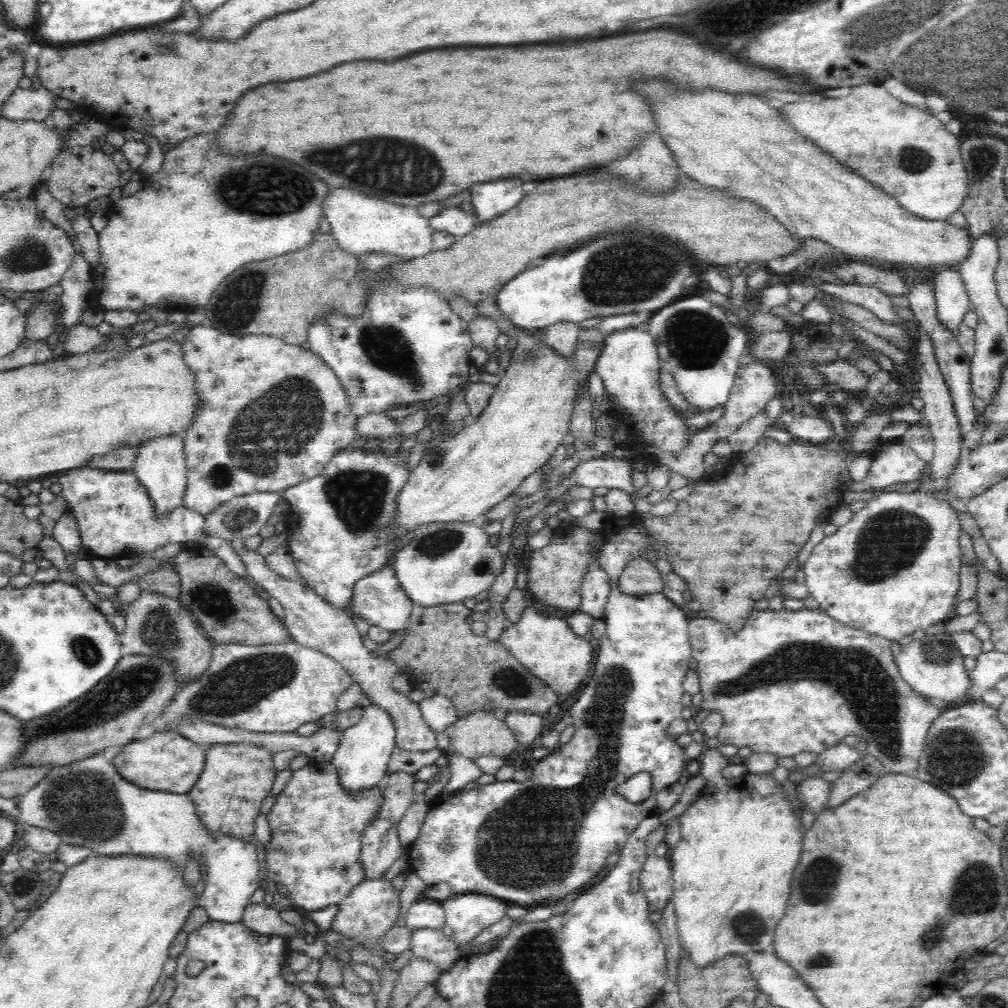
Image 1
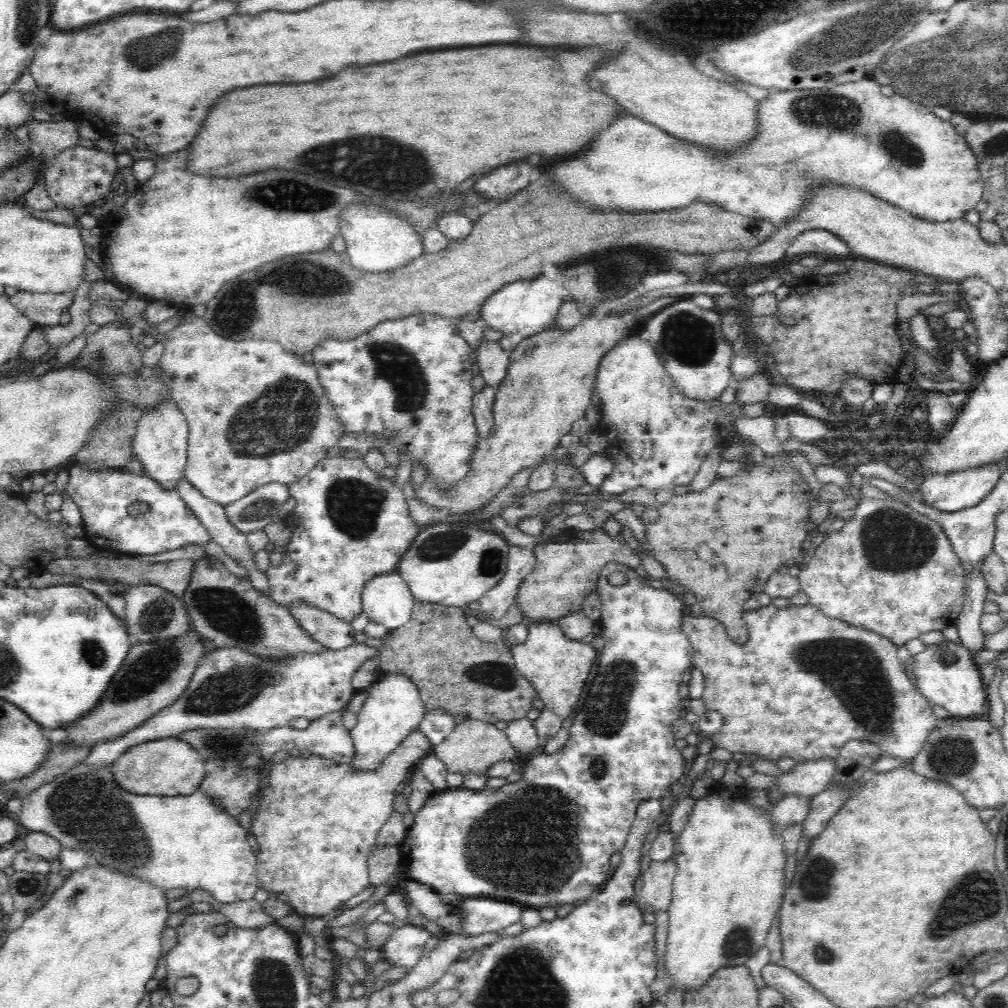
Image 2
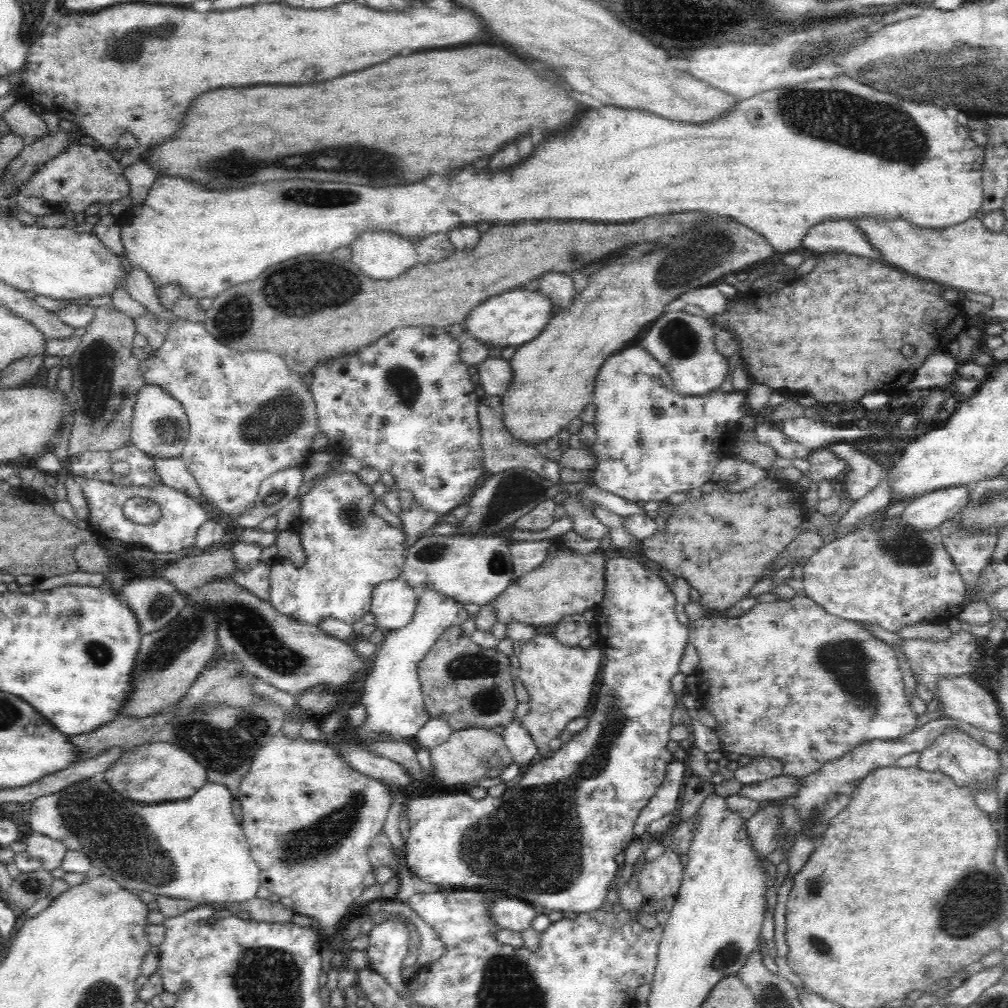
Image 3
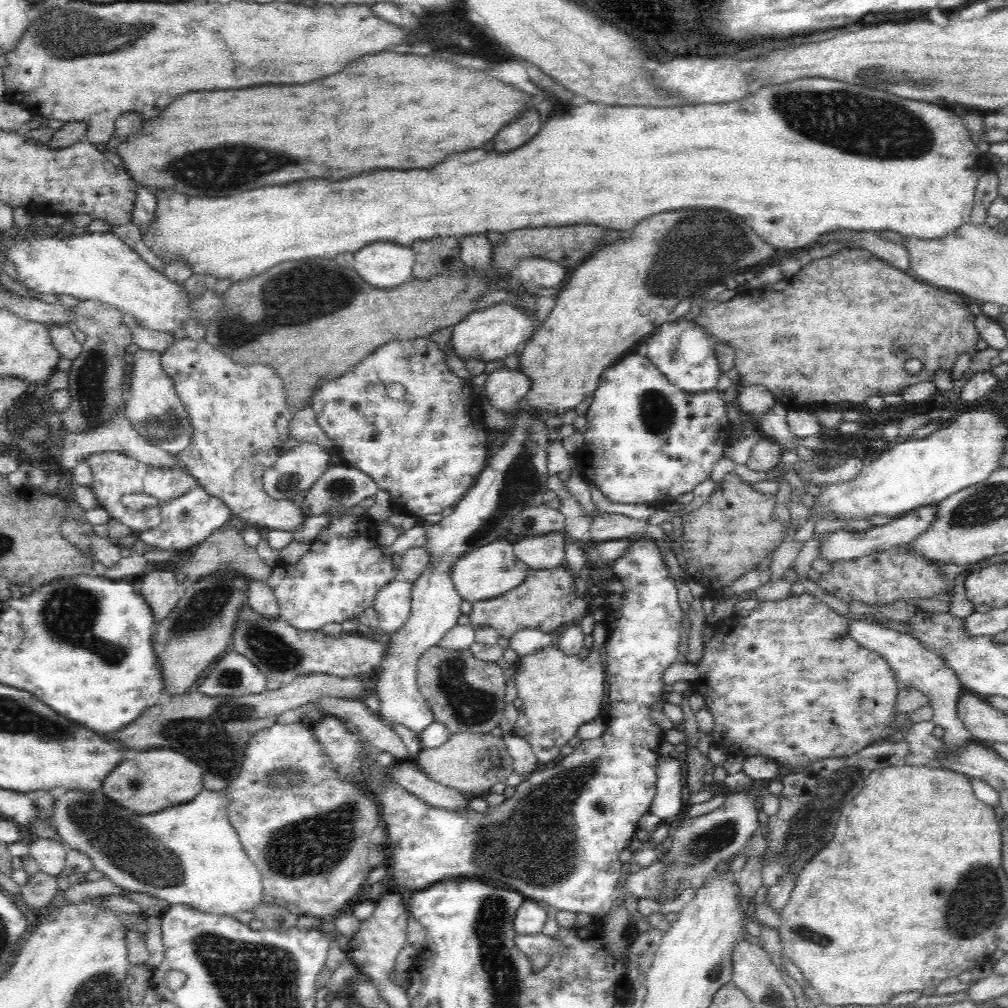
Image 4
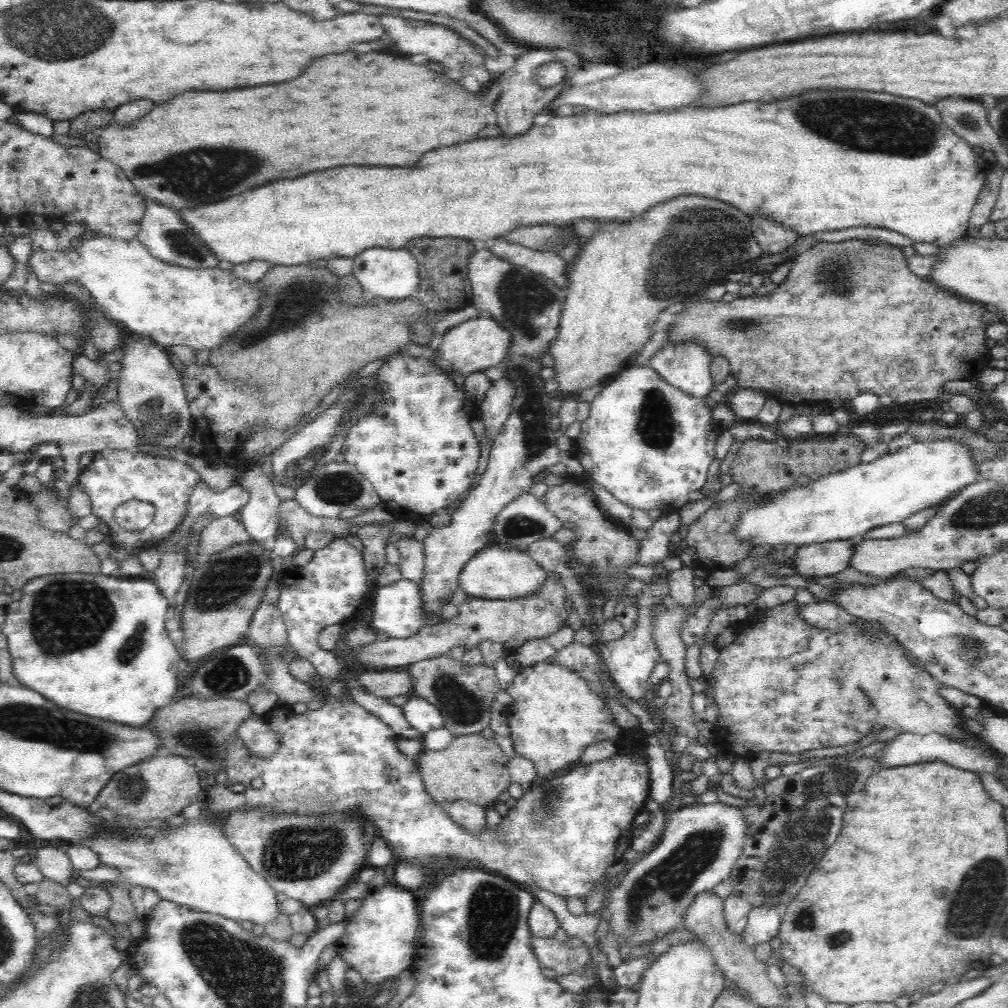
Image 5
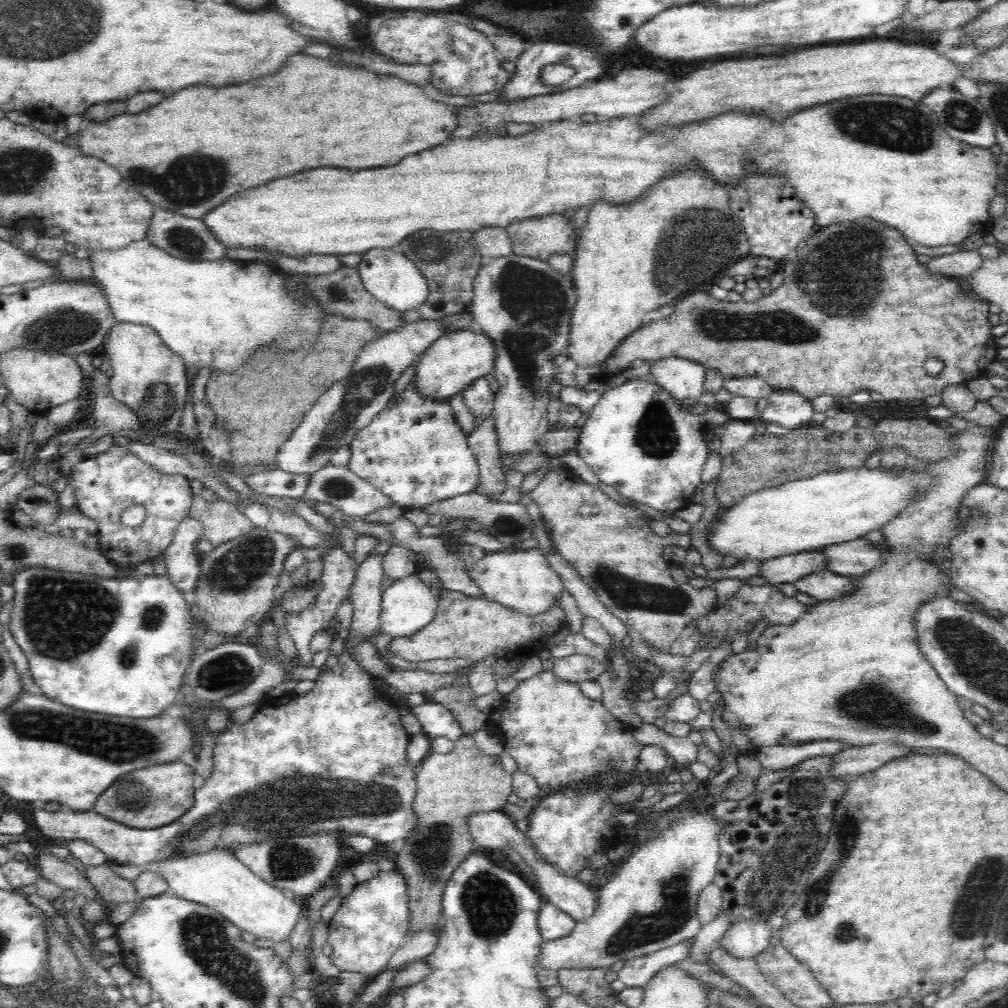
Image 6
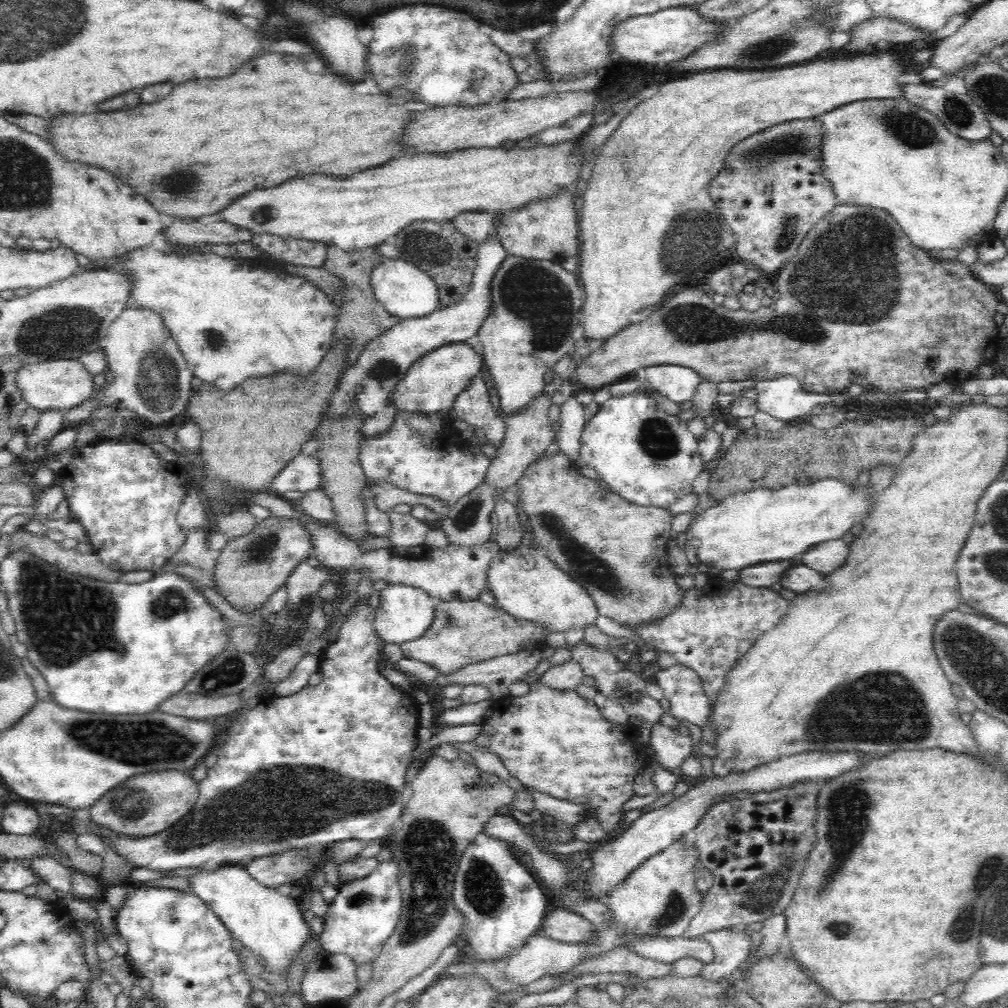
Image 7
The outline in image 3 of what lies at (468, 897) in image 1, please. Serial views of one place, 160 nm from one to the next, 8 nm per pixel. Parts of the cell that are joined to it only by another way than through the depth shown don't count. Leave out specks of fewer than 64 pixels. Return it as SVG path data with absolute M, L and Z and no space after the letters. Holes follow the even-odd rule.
M496 897L488 904L488 913L502 929L522 933L533 928L534 919L541 911L516 898Z

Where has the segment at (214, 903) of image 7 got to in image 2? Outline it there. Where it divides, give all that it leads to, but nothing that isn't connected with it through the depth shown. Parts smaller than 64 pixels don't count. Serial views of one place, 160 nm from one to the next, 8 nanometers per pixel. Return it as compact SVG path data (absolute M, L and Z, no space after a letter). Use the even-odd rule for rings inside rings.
M80 763L68 772L57 776L53 781L48 782L48 784L43 784L40 788L28 793L22 799L22 809L19 814L18 823L27 828L29 832L43 832L48 834L48 836L54 837L60 842L62 849L73 848L84 850L89 856L92 856L90 857L93 858L91 860L100 862L101 866L116 870L121 874L125 874L125 876L132 876L142 881L148 881L148 883L156 885L158 889L163 891L172 890L172 888L174 890L182 888L187 893L193 890L206 890L218 902L230 904L241 900L253 899L254 893L260 887L257 882L256 855L254 850L252 850L252 844L248 841L248 837L246 837L244 827L238 823L236 816L232 816L221 804L218 804L211 796L204 794L201 790L193 792L188 796L138 796L136 793L130 793L120 788L120 785L114 780L110 769L90 769L86 767L86 763Z

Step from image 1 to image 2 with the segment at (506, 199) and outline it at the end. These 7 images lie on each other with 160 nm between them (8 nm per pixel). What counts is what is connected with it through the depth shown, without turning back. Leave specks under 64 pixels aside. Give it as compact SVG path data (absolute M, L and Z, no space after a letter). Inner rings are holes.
M512 162L500 168L494 168L486 176L482 176L476 182L476 193L488 200L504 200L516 195L518 190L526 188L530 184L530 172L532 164L530 162Z

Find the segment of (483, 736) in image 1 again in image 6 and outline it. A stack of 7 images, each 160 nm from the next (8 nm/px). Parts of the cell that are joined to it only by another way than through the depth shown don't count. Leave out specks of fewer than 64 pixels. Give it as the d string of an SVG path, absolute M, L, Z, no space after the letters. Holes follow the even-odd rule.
M469 735L455 742L450 754L430 752L416 771L416 790L412 798L416 822L408 836L398 843L398 852L393 860L395 870L406 881L410 915L400 946L417 932L436 933L442 928L445 923L444 889L456 868L476 848L469 831L470 816L501 811L513 793L513 775L504 771L498 758L490 759L480 753Z

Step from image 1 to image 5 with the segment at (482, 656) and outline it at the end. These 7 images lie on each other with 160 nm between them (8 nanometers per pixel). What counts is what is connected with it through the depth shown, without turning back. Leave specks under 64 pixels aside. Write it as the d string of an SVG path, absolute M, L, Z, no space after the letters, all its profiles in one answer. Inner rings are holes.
M447 656L420 660L408 665L405 670L413 678L412 695L435 704L442 713L444 728L454 737L479 734L489 728L494 696L501 688L496 670L480 665L467 666Z

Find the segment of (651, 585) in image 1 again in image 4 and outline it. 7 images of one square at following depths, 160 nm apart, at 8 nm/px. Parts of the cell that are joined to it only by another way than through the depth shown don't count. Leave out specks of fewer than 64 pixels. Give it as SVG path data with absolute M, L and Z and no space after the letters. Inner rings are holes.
M567 564L550 570L531 569L527 579L518 588L498 598L474 603L468 614L469 626L473 630L492 628L498 636L508 640L522 630L538 630L551 635L554 631L572 625L588 608L590 600L576 598L574 591L572 573Z

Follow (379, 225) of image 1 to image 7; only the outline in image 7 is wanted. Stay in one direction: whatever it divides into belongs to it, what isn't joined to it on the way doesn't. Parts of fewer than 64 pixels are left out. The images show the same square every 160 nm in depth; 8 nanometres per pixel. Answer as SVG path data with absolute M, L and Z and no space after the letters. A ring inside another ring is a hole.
M384 259L372 271L371 285L375 299L384 307L384 310L390 316L396 316L402 321L422 318L440 309L439 292L435 280L410 262Z

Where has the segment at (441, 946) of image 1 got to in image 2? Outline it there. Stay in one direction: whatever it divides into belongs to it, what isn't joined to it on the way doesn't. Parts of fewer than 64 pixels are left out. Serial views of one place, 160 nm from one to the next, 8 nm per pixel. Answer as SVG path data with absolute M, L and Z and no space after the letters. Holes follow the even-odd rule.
M410 924L394 928L386 942L380 946L381 957L392 968L402 966L411 969L423 955L422 946L430 937L425 928L420 929Z

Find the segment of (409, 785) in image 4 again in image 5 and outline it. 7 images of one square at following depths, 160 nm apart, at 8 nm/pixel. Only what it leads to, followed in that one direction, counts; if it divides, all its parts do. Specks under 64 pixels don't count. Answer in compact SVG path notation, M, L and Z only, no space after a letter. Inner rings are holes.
M459 800L447 806L447 815L462 829L468 831L468 835L479 837L486 829L486 809L483 806L470 804L466 800Z

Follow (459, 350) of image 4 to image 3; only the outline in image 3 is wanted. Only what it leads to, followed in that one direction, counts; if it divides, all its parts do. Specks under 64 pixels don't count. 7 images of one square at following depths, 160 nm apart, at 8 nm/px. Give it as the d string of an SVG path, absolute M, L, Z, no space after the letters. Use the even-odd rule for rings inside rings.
M512 289L498 296L493 296L470 311L465 320L464 332L466 336L486 345L488 350L504 348L517 349L540 336L541 330L546 326L552 316L552 301L542 295L540 291Z

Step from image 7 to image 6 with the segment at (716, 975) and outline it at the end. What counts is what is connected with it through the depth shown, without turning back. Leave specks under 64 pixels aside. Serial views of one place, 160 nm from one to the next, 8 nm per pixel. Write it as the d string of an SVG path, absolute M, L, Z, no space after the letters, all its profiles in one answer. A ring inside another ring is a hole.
M740 921L732 924L720 938L719 946L734 958L749 959L773 941L767 921ZM694 937L680 944L658 950L658 952L625 961L625 965L617 972L617 979L625 984L625 988L644 987L660 968L680 962L687 956Z

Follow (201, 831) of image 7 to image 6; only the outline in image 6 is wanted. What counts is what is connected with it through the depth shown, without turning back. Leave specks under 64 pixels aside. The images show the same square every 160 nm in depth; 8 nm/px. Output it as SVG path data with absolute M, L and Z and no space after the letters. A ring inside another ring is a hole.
M371 552L370 556L366 558L366 561L360 564L355 572L355 579L352 583L348 597L350 601L352 601L352 606L354 607L354 611L352 612L352 623L350 624L349 636L344 643L342 653L338 656L338 662L336 662L334 666L322 670L316 678L313 688L307 693L286 694L276 698L276 702L272 700L271 706L260 706L251 720L246 722L246 724L231 724L223 732L217 734L218 743L214 747L212 772L208 780L204 780L202 786L200 786L198 790L195 790L193 805L180 816L178 820L160 828L137 829L110 820L108 817L100 816L100 814L96 813L94 810L86 812L72 810L63 812L60 809L57 812L48 812L46 809L42 808L42 810L32 810L32 822L38 826L39 832L52 838L64 838L64 840L68 841L74 840L74 838L87 840L96 845L96 848L99 848L107 856L109 862L128 864L143 869L148 868L150 864L165 861L172 857L187 857L197 855L198 853L207 853L216 847L222 847L222 849L228 849L228 851L234 852L234 848L238 845L300 836L314 836L320 833L330 833L340 836L341 838L346 835L360 835L370 837L376 842L382 842L382 844L398 844L408 836L408 832L414 828L414 822L416 822L416 813L414 813L414 807L412 807L412 798L414 798L414 792L416 790L415 778L417 771L407 759L407 746L411 738L404 729L399 710L395 708L394 704L391 704L386 699L388 696L384 695L380 689L374 686L374 676L370 675L364 667L360 667L360 663L358 663L358 659L356 659L356 655L354 655L354 648L356 648L356 645L363 642L375 641L375 638L380 634L379 620L382 594L380 591L380 581L382 579L382 557L374 555Z

